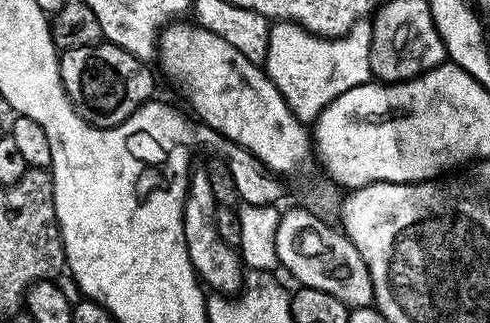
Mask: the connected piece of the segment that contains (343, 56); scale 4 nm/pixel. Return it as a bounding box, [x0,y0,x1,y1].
[265,18,371,122]

